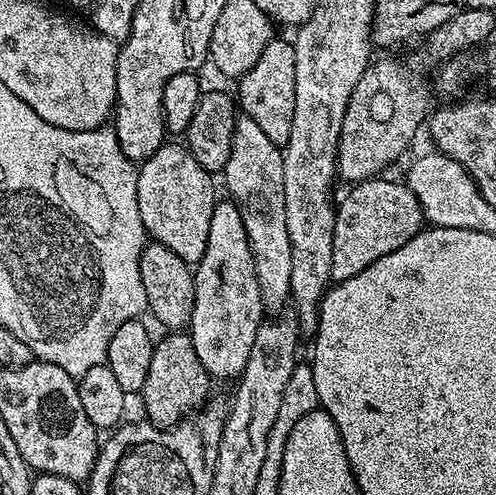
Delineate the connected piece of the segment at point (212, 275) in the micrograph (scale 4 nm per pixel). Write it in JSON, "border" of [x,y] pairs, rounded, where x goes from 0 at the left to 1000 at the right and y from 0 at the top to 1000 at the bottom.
{"border":[[[438,402],[431,416],[431,432],[423,432],[423,481],[415,481],[415,513],[407,513],[401,533],[391,541],[395,554],[395,592],[391,594],[391,634],[387,636],[387,653],[383,657],[383,677],[391,691],[391,707],[399,713],[399,723],[407,731],[407,739],[415,739],[421,762],[444,768],[460,768],[482,762],[496,739],[496,723],[504,723],[504,699],[512,699],[512,675],[520,675],[528,648],[536,638],[536,624],[528,610],[528,594],[520,586],[520,554],[512,554],[512,513],[504,505],[504,489],[496,481],[496,457],[488,457],[488,432],[480,424],[480,416],[470,412],[466,402]]]}

